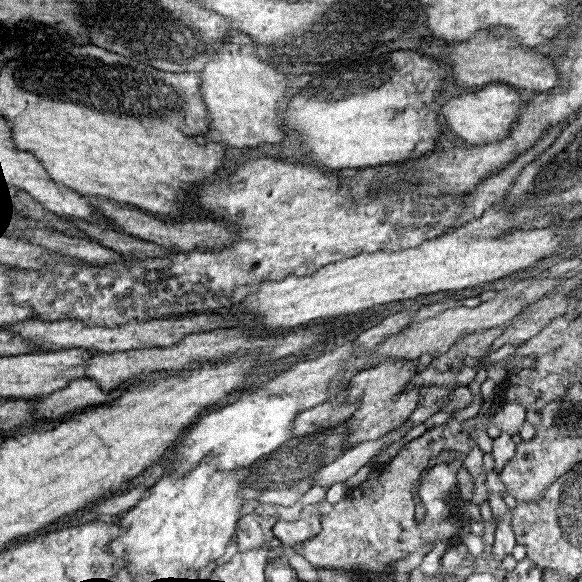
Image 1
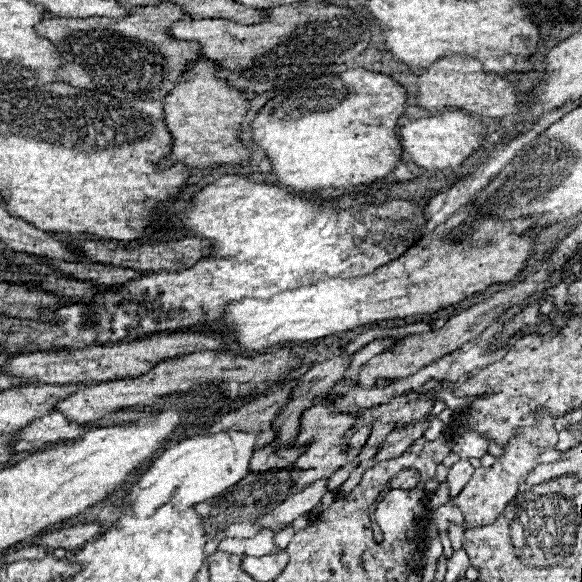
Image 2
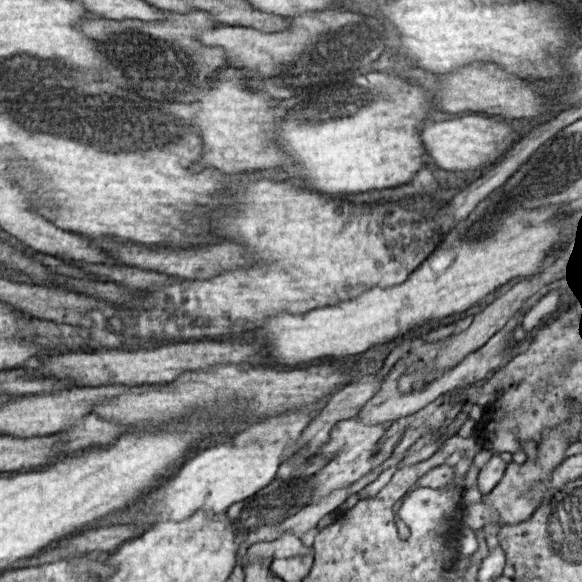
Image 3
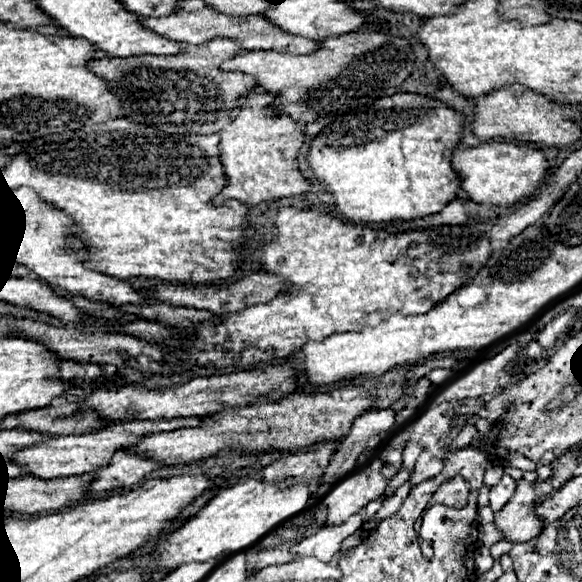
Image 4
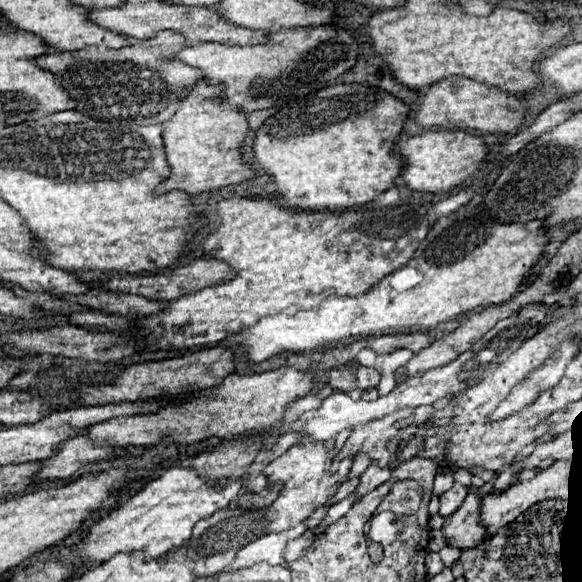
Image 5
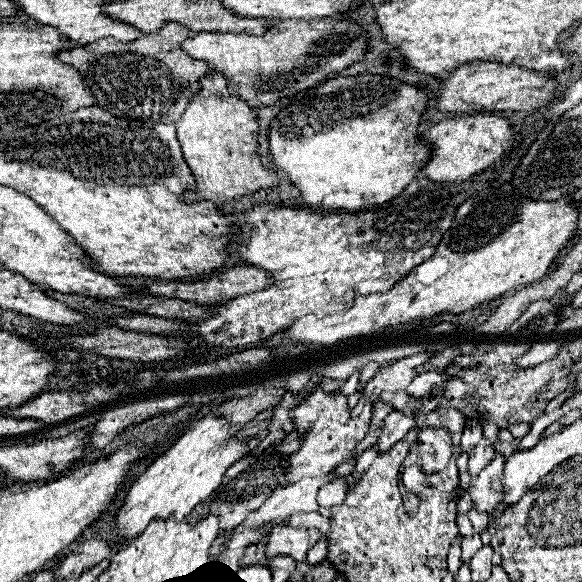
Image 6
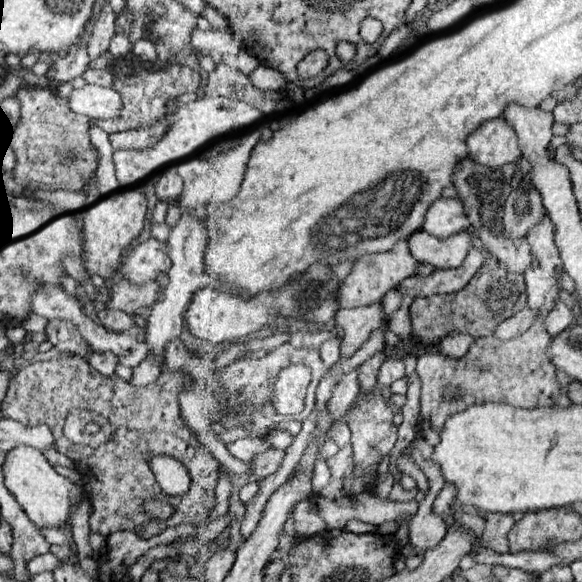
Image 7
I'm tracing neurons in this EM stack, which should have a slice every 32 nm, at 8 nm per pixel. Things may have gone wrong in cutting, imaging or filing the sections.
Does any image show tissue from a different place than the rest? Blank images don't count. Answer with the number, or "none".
7

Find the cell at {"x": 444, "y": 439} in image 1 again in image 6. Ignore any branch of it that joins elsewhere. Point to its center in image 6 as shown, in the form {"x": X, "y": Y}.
{"x": 400, "y": 561}

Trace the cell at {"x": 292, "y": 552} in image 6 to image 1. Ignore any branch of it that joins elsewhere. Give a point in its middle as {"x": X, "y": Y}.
{"x": 307, "y": 526}

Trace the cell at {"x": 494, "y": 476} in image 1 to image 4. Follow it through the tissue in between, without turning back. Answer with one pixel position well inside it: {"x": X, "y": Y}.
{"x": 489, "y": 535}

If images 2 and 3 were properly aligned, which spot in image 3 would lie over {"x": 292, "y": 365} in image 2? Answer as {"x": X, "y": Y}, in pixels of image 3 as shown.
{"x": 331, "y": 381}

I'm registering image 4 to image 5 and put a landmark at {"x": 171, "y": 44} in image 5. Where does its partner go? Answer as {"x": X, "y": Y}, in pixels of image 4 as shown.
{"x": 231, "y": 52}

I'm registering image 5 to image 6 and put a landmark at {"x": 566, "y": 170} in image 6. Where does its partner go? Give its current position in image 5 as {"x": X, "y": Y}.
{"x": 543, "y": 192}

